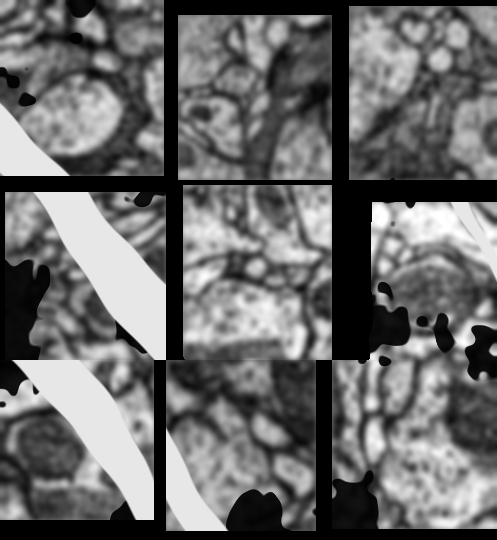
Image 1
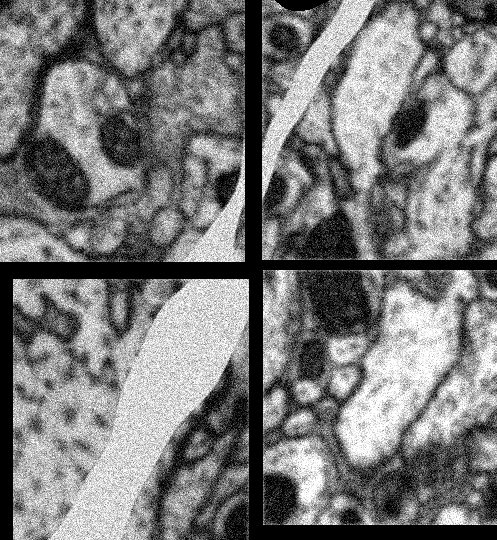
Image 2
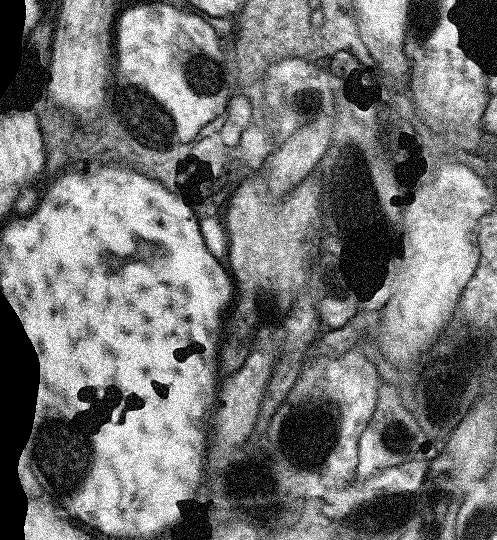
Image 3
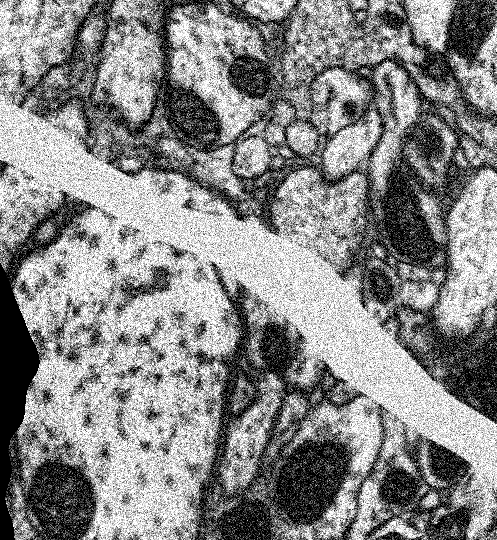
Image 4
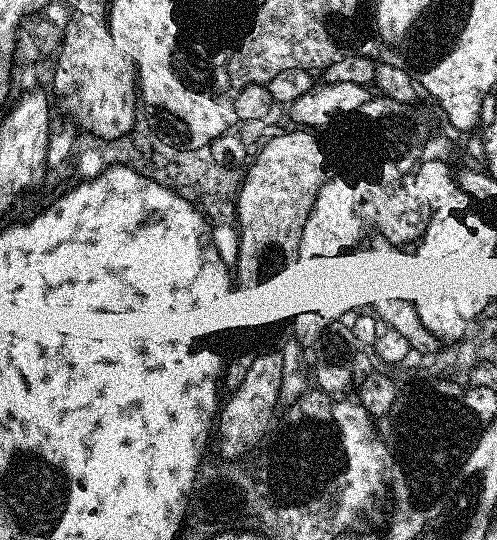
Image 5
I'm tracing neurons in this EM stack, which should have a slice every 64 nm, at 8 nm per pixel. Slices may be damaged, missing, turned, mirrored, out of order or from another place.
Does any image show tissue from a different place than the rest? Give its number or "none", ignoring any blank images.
1

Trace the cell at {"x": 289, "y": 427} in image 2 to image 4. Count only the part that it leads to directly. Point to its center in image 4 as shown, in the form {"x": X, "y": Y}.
{"x": 345, "y": 391}

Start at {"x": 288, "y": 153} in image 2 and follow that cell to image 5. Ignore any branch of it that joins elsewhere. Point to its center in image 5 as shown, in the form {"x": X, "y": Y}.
{"x": 288, "y": 86}

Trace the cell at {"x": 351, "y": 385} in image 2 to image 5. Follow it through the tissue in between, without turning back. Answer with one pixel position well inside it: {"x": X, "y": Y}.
{"x": 391, "y": 348}

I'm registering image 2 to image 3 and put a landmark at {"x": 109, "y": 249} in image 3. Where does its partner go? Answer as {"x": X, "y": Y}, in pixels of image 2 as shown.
{"x": 21, "y": 312}

